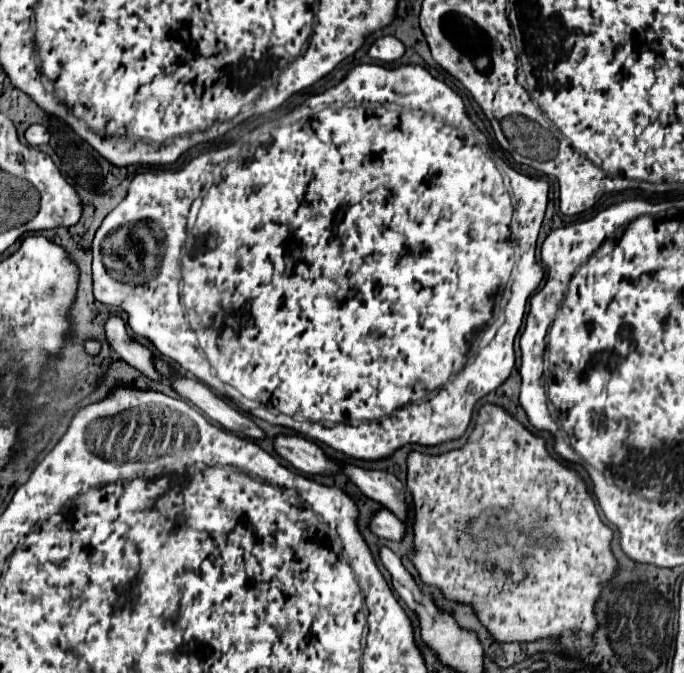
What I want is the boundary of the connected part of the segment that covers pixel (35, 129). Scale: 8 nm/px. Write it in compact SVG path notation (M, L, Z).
M32 124L32 126L26 130L26 140L28 140L30 146L40 146L40 144L48 144L50 134L48 134L46 126L42 126L42 124Z

